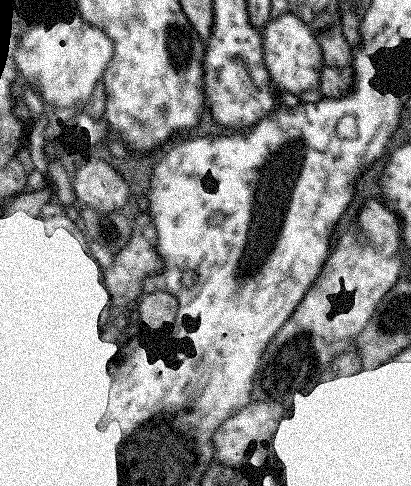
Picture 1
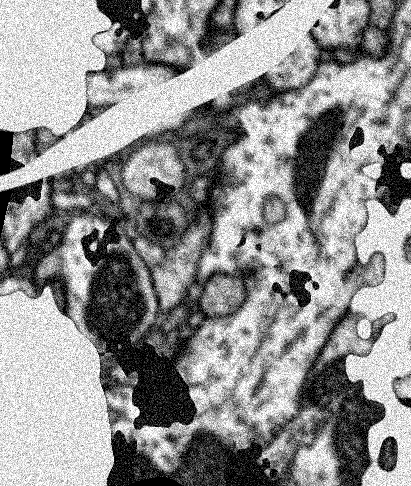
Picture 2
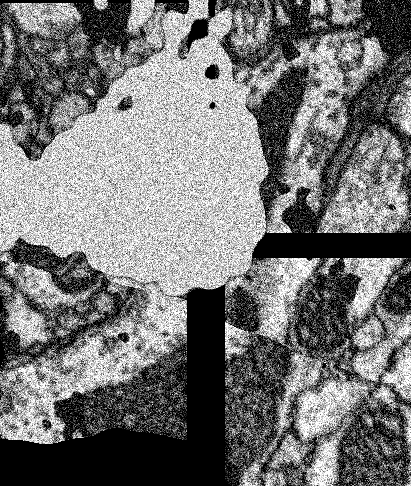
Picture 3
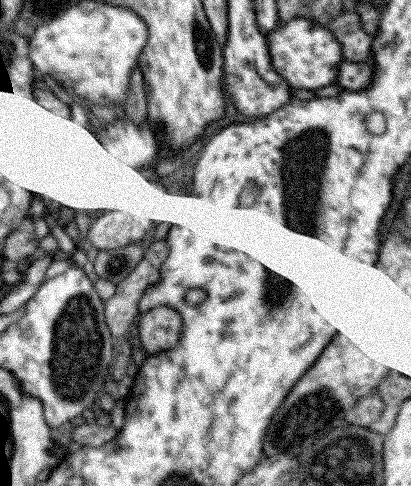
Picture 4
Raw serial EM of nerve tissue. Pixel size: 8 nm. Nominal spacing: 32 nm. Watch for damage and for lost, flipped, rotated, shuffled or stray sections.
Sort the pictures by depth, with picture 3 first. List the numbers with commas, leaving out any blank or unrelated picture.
3, 1, 4, 2

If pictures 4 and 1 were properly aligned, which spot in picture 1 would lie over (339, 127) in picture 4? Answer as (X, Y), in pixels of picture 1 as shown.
(316, 133)

